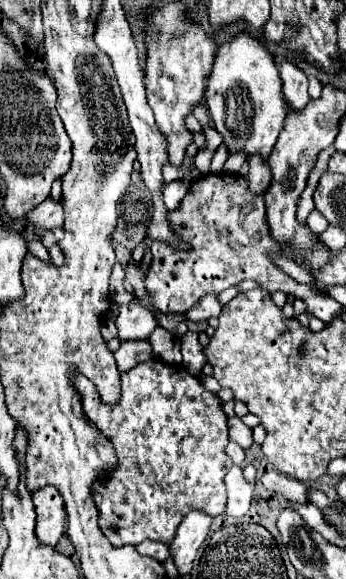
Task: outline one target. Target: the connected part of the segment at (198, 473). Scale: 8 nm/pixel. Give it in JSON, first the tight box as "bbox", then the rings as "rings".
{"bbox":[73,358,233,548],"rings":[[[157,358],[147,360],[147,362],[143,362],[143,364],[137,364],[131,372],[123,372],[123,374],[121,374],[121,402],[119,402],[117,406],[103,404],[103,402],[99,400],[99,394],[97,394],[95,386],[93,386],[85,376],[77,376],[77,374],[75,374],[73,378],[75,378],[75,380],[73,380],[73,382],[75,382],[75,388],[79,390],[79,394],[81,394],[81,398],[83,398],[83,410],[85,410],[85,414],[87,414],[87,418],[89,418],[95,426],[99,426],[99,430],[113,442],[115,452],[117,452],[117,458],[119,458],[117,470],[113,470],[107,480],[95,484],[95,502],[97,502],[97,508],[99,508],[99,512],[101,512],[101,514],[99,514],[99,526],[101,526],[103,534],[109,538],[109,542],[111,542],[113,546],[117,546],[117,548],[119,548],[119,546],[127,546],[127,544],[135,546],[135,544],[139,544],[139,542],[143,542],[143,540],[153,540],[153,542],[169,544],[169,542],[175,538],[177,526],[181,524],[181,520],[185,518],[187,512],[191,512],[191,510],[201,510],[201,512],[207,512],[209,516],[219,516],[219,514],[225,512],[227,490],[225,490],[223,478],[225,478],[227,470],[233,466],[231,458],[225,454],[225,446],[229,444],[229,436],[227,436],[227,416],[225,416],[225,412],[221,410],[221,400],[219,400],[213,392],[207,392],[207,390],[203,388],[203,384],[199,382],[197,376],[191,376],[183,366],[171,366],[171,364],[165,364],[165,362],[157,360]]]}

